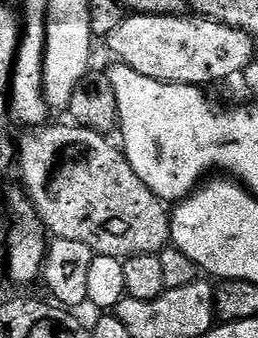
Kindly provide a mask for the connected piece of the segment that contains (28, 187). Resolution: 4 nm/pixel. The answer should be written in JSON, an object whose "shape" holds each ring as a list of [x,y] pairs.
{"shape":[[[43,125],[25,132],[26,136],[18,143],[18,171],[22,174],[21,186],[30,197],[35,211],[54,239],[67,238],[80,241],[90,246],[100,255],[127,260],[131,255],[157,255],[165,243],[171,242],[171,212],[163,200],[158,199],[136,177],[126,160],[126,152],[121,146],[114,147],[107,136],[96,133],[87,127],[69,125],[70,127],[50,127]]]}

